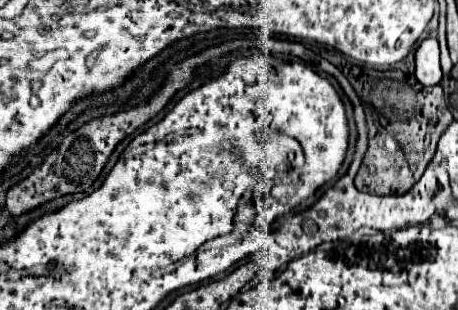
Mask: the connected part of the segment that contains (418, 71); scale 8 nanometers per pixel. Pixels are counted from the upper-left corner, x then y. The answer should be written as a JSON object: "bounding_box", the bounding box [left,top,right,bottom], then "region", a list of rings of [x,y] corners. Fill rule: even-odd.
{"bounding_box":[415,38,441,86],"region":[[[427,38],[415,50],[415,78],[423,86],[435,86],[441,82],[441,76],[439,42],[435,38]]]}

